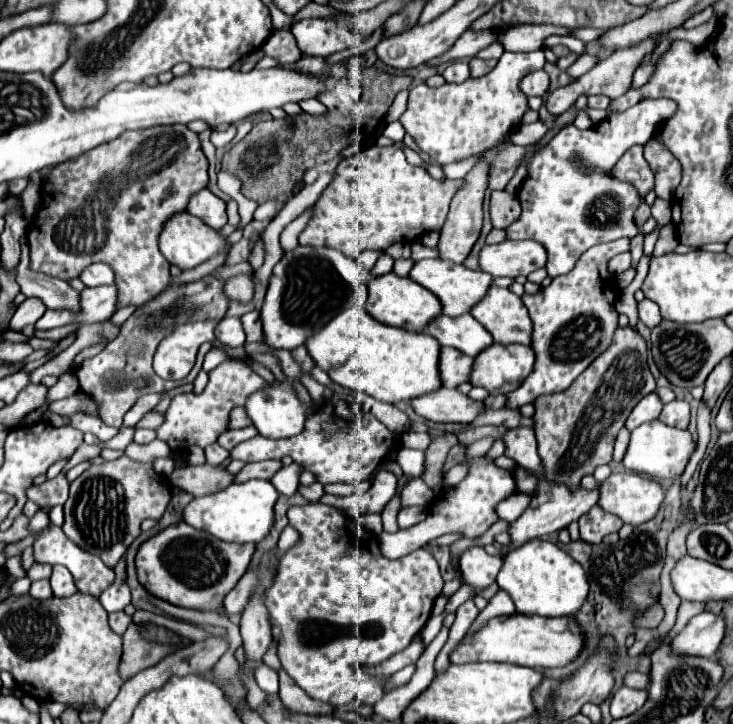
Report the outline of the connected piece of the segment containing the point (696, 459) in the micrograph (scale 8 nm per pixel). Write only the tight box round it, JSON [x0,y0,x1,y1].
[682,401,711,479]

